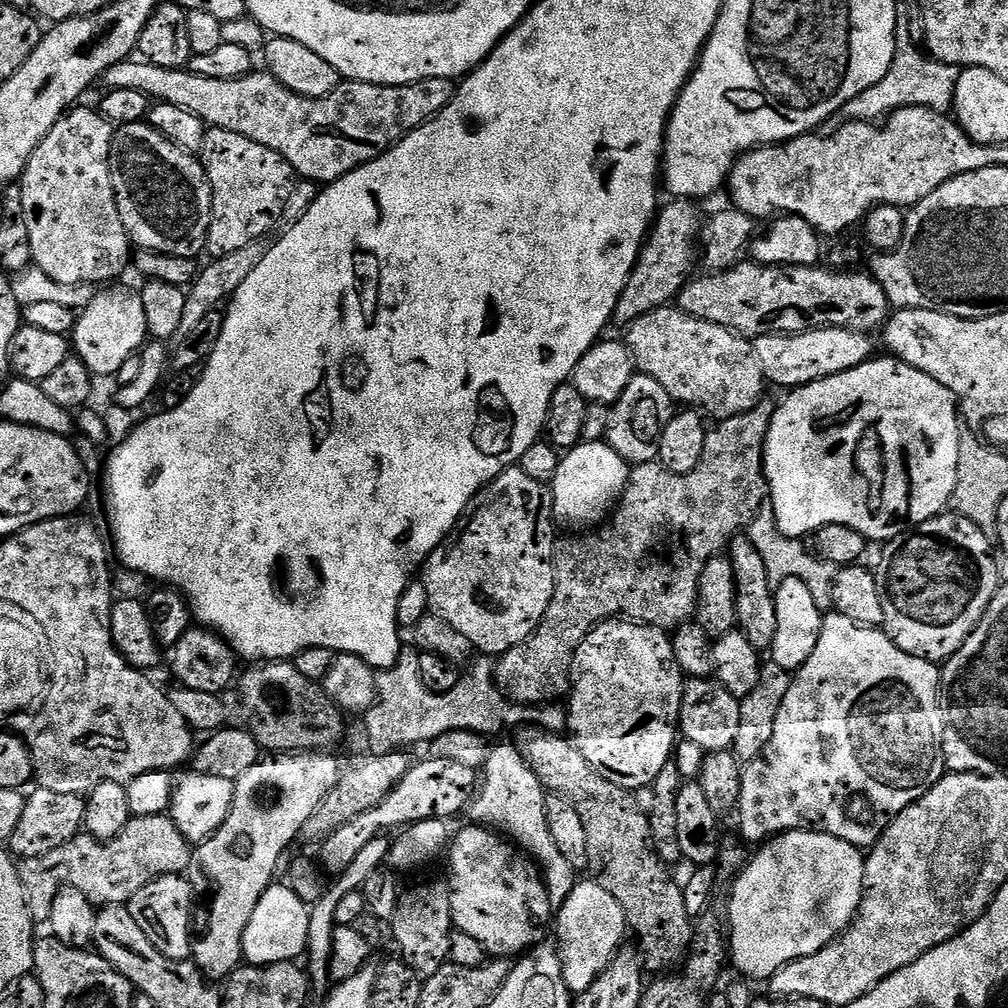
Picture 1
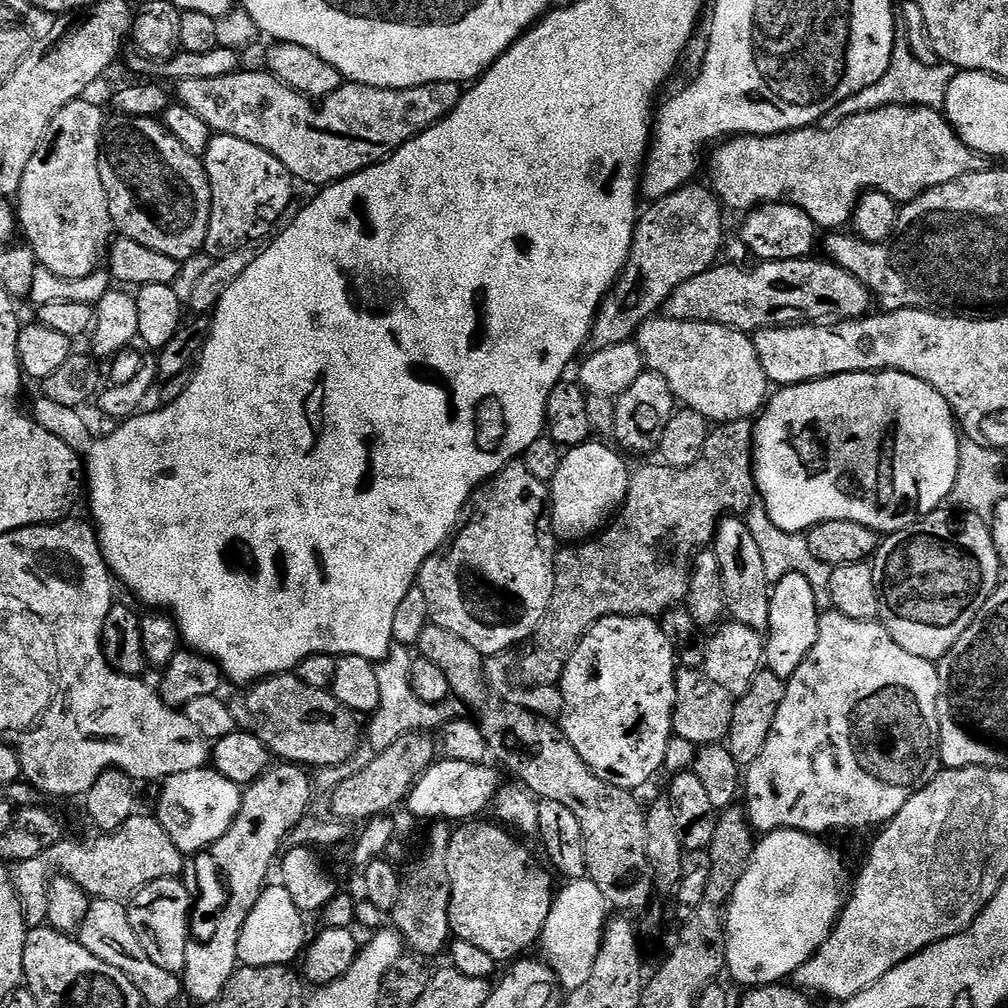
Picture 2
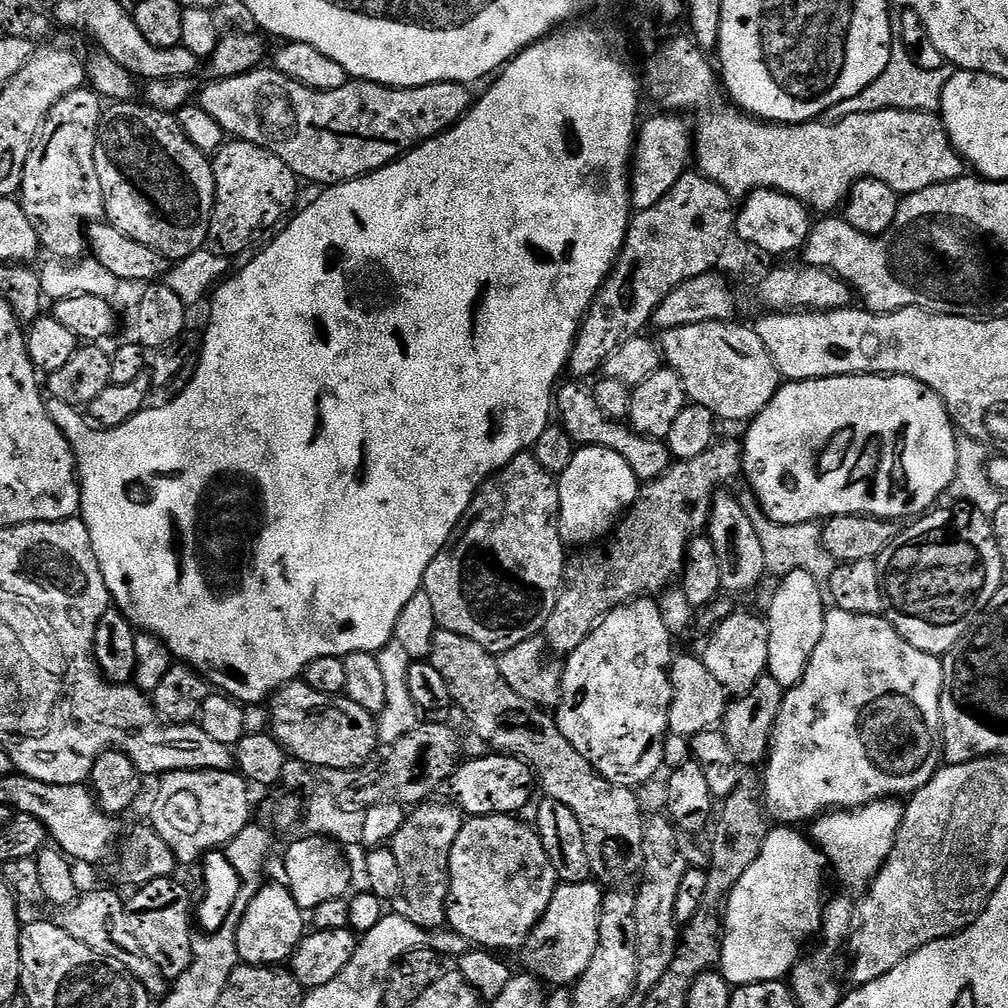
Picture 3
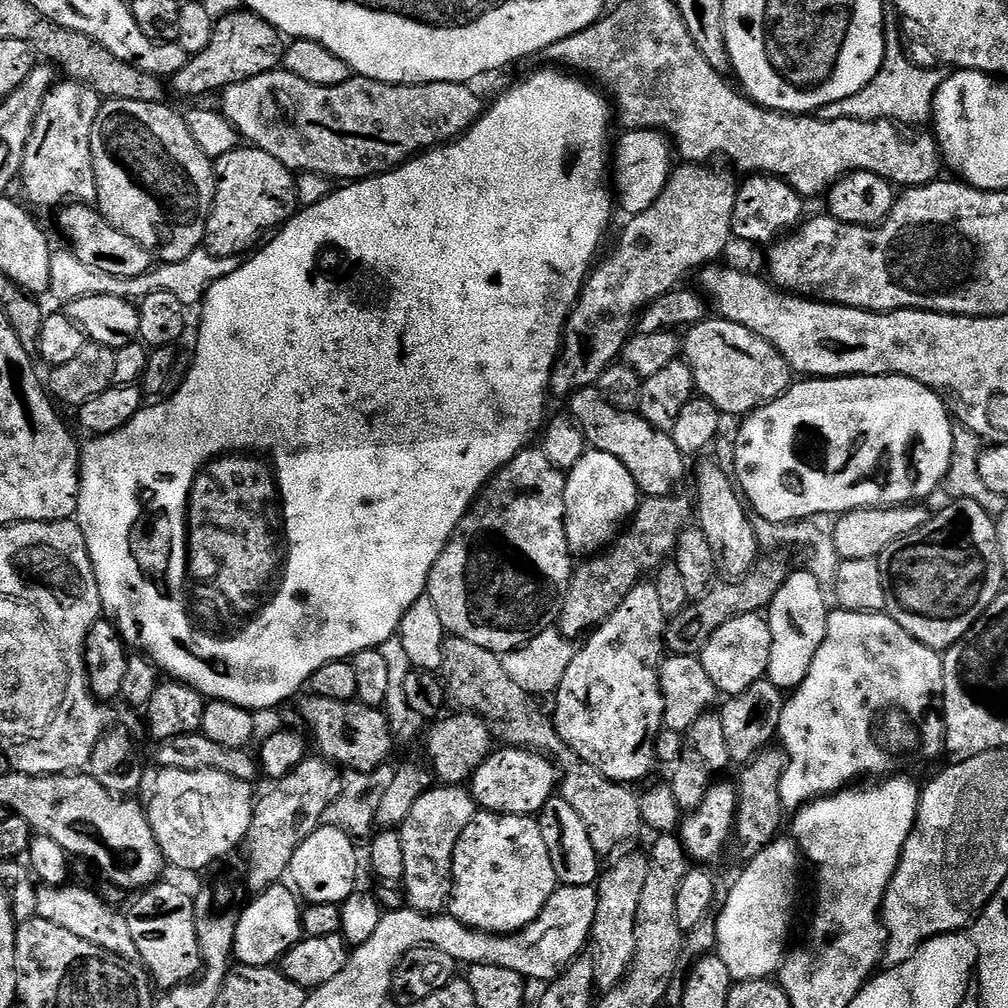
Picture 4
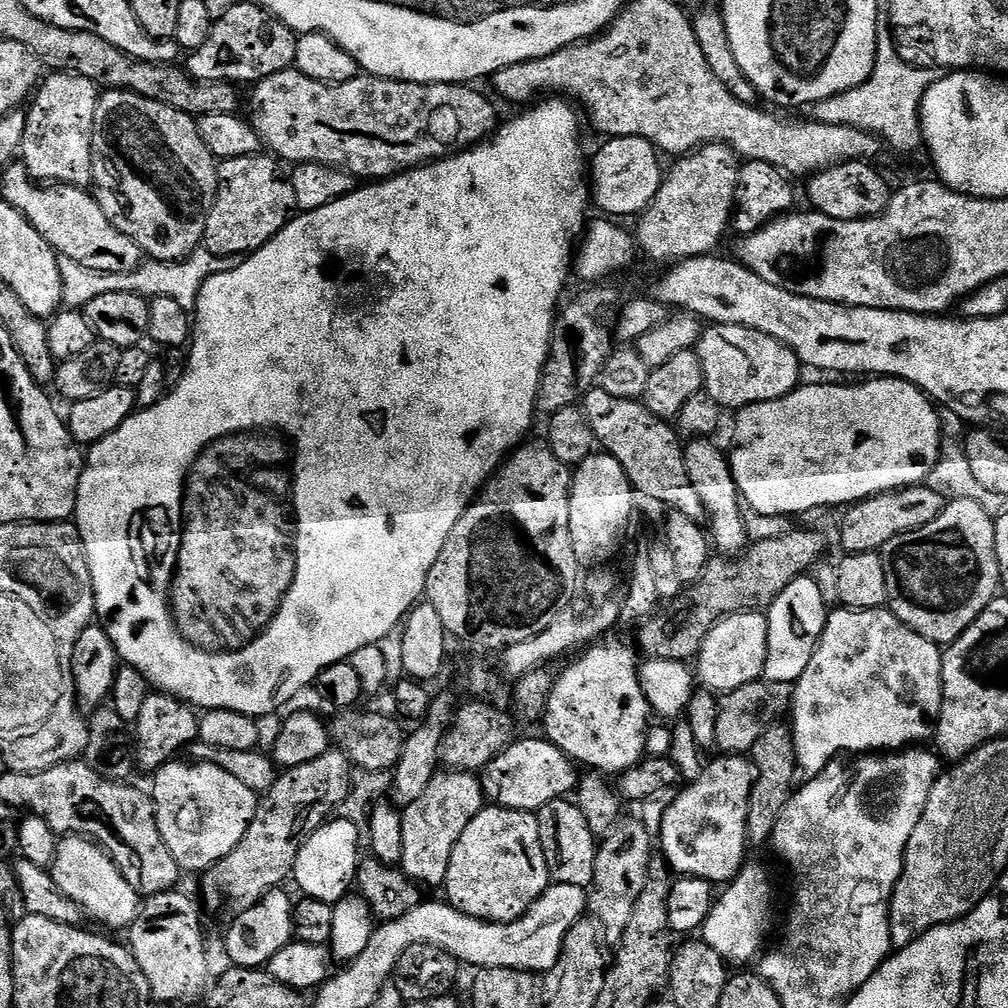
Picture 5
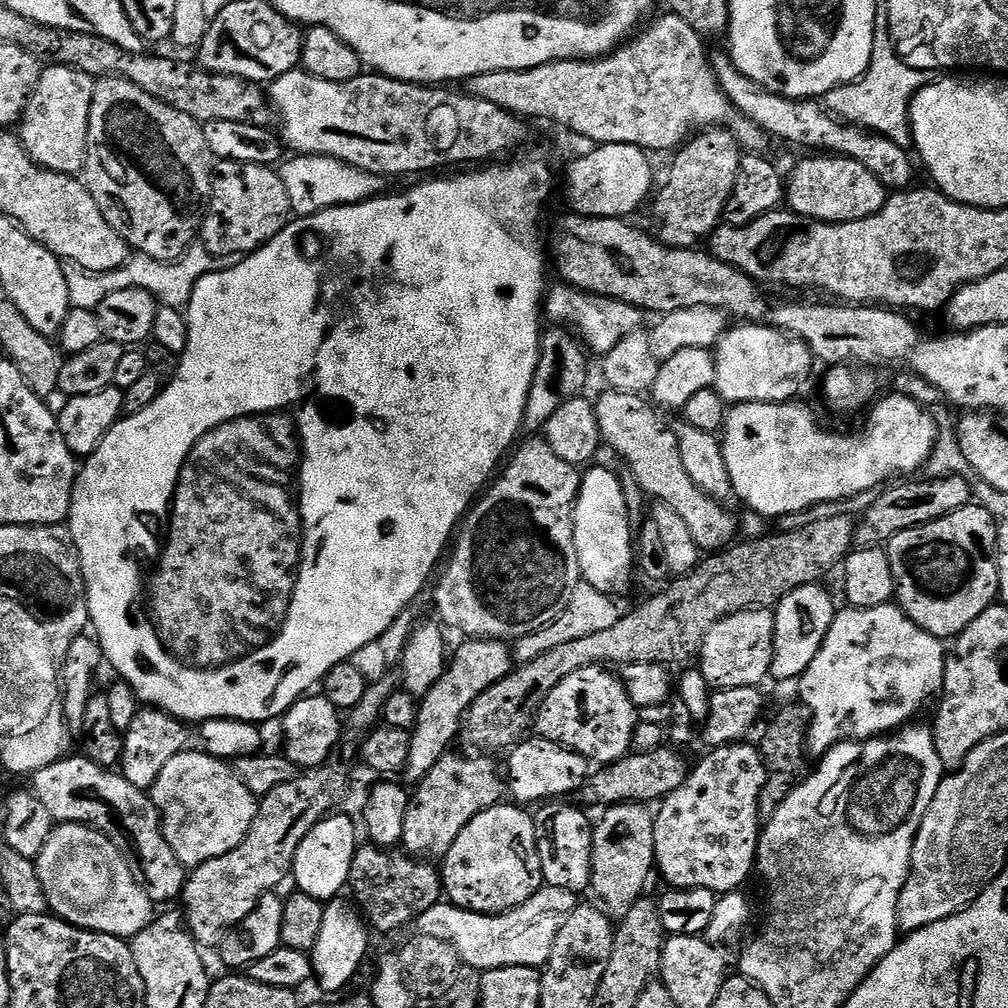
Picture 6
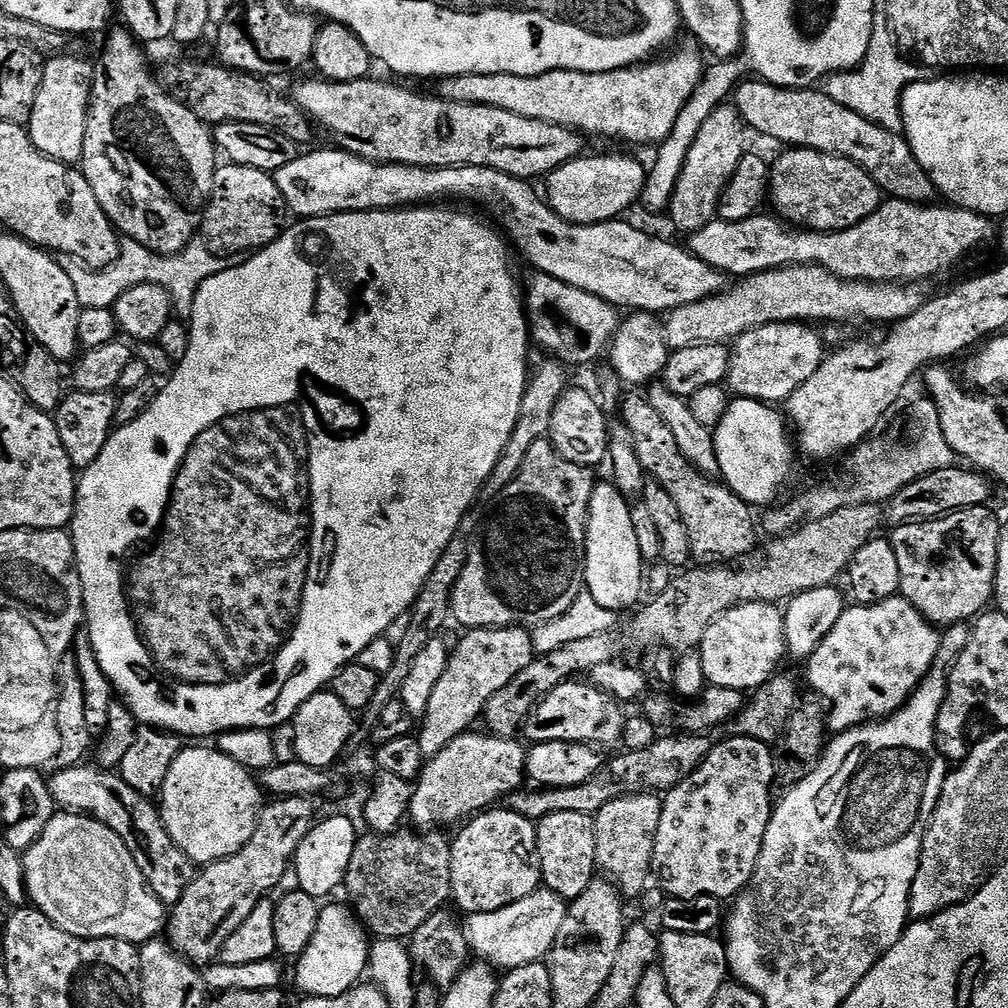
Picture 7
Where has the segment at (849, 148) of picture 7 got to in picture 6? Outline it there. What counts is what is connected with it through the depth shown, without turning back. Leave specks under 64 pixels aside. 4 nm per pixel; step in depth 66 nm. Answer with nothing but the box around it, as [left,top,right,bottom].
[710,51,916,190]

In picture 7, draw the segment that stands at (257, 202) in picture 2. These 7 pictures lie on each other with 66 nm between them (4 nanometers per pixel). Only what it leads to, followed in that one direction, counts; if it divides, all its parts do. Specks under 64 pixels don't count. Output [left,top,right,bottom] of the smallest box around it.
[202,162,289,258]

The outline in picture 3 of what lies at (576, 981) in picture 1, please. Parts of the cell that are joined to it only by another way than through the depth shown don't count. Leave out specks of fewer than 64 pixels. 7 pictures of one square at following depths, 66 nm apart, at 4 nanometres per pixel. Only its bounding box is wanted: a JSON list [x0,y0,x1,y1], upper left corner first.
[523,883,604,986]

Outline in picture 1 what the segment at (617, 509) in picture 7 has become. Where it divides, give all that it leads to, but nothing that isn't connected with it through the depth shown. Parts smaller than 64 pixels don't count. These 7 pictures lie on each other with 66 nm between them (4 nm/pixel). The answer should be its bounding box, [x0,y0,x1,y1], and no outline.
[550,442,630,530]

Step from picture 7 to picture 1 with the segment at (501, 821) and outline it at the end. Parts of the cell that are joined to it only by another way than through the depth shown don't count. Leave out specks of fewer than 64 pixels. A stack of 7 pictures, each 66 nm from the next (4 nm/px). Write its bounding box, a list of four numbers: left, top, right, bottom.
[448,826,554,958]

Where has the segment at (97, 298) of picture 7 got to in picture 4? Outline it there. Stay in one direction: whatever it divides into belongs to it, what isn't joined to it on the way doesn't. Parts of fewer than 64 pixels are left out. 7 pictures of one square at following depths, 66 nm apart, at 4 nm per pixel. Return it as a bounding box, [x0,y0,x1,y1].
[48,246,242,310]

